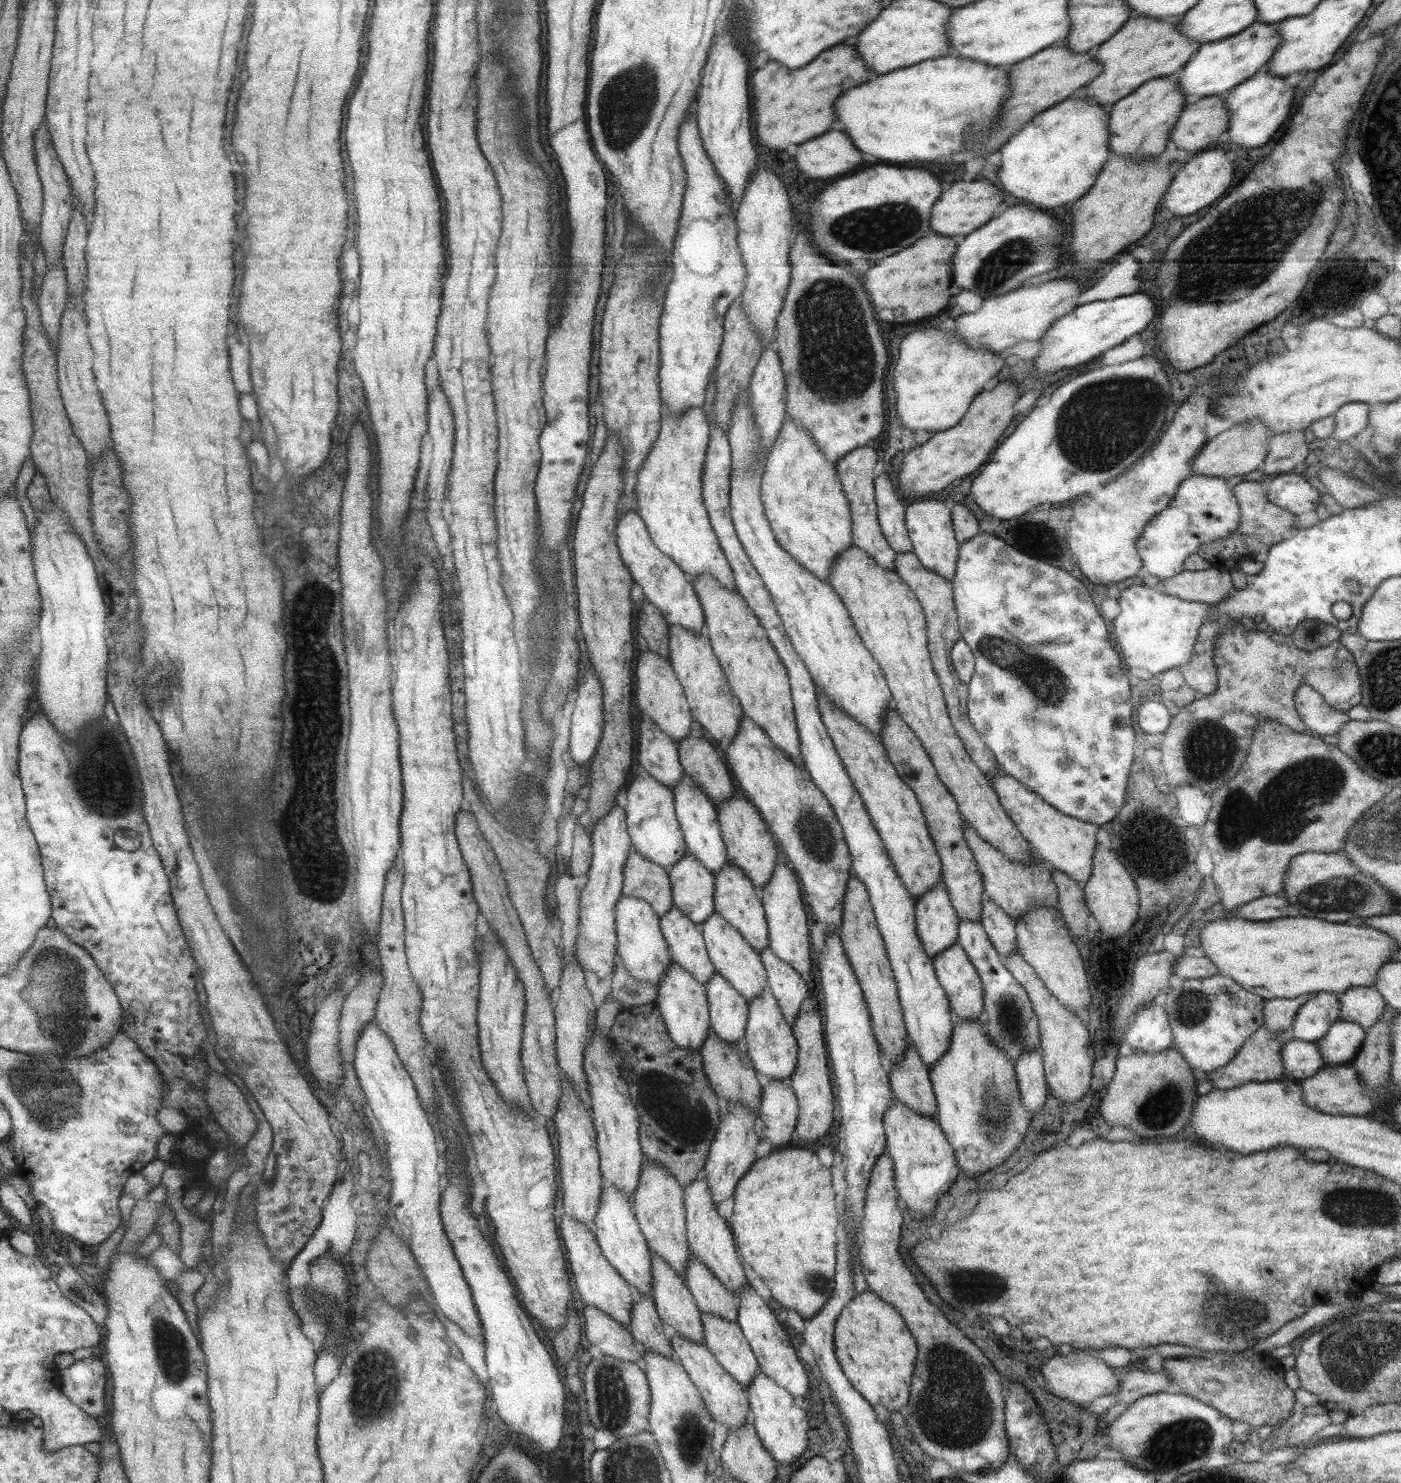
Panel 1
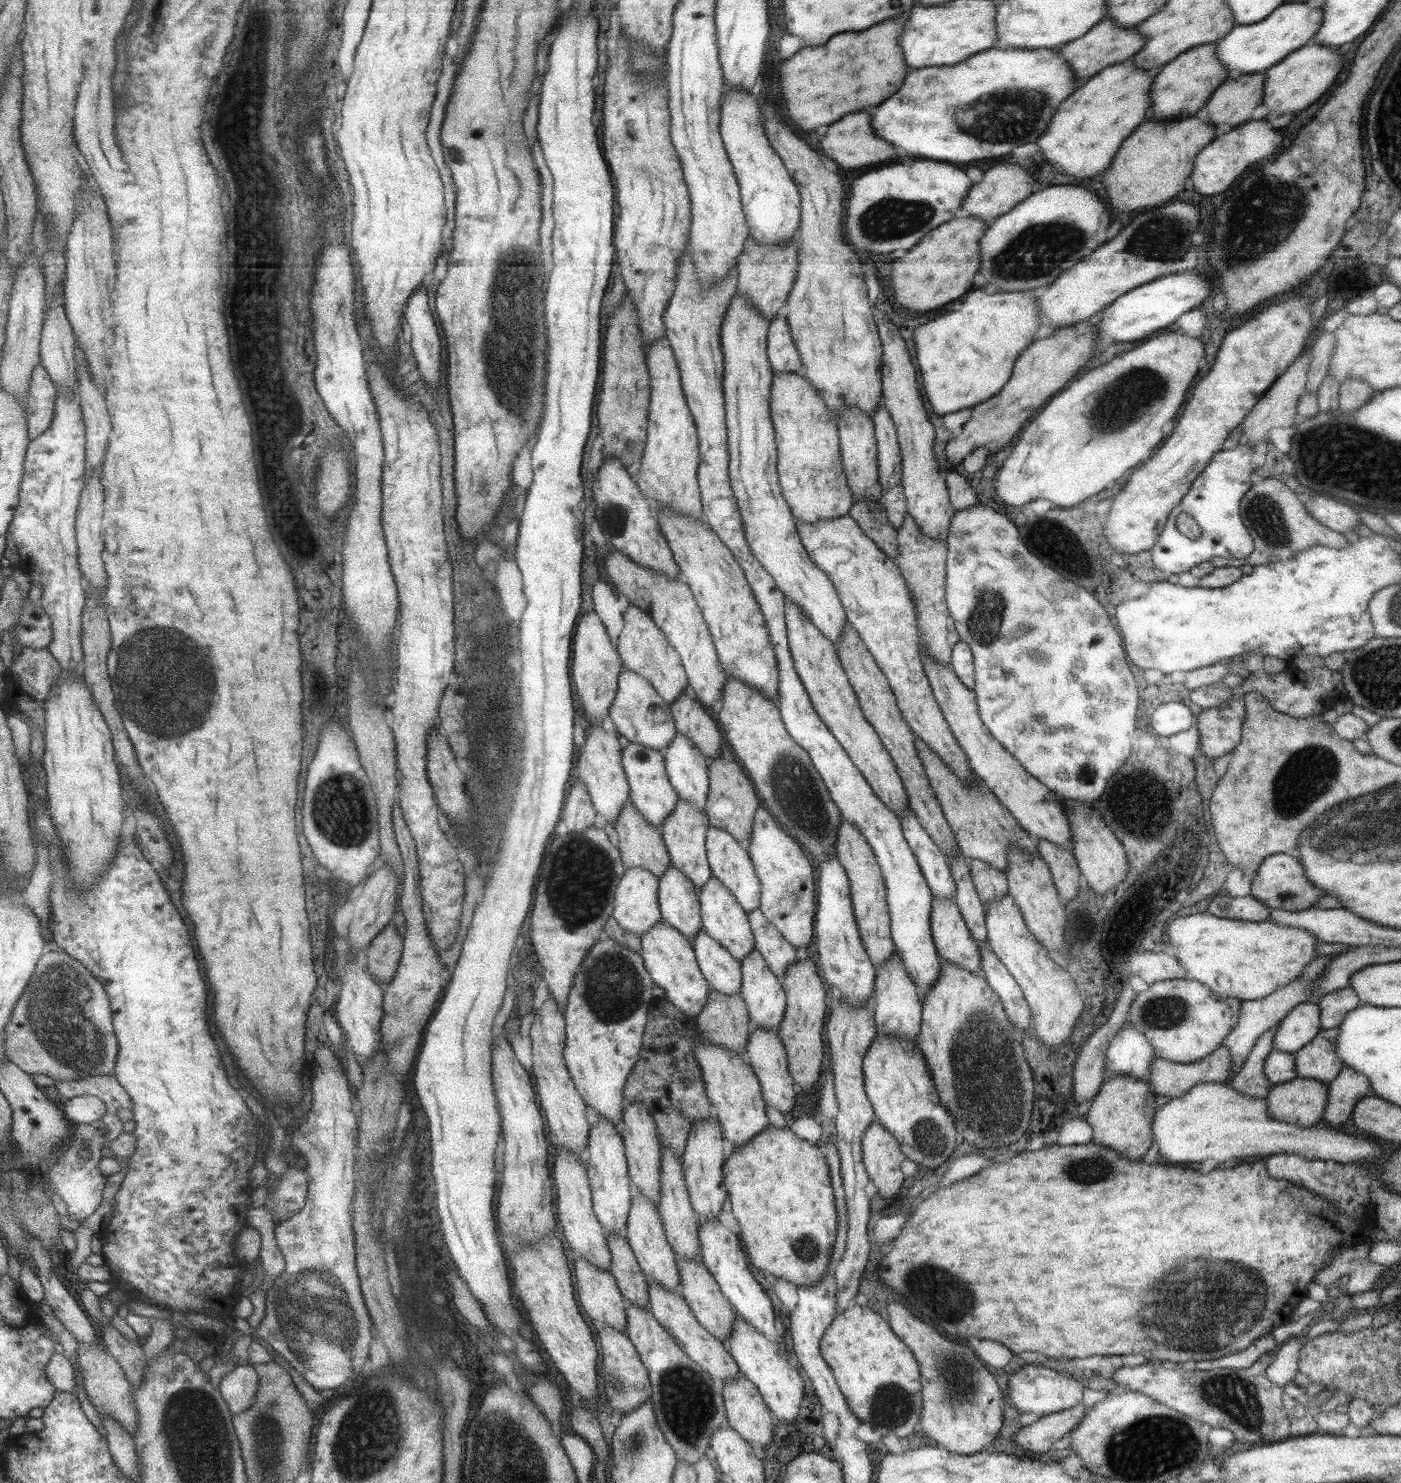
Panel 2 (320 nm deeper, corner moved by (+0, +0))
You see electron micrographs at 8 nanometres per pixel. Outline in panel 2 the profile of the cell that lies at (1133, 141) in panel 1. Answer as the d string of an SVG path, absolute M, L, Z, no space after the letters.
M1216 43L1188 48L1155 71L1150 92L1150 114L1154 120L1180 119L1200 114L1211 93L1228 77L1228 70L1216 55Z

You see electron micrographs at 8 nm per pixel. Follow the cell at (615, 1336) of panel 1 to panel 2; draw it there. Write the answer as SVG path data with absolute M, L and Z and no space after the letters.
M575 1257L575 1292L579 1306L596 1325L611 1326L625 1333L627 1320L623 1298L608 1271L593 1268L585 1258Z

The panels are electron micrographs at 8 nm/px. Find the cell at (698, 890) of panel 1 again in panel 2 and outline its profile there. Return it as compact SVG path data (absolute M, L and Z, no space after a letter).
M678 799L673 812L669 816L665 816L659 826L670 864L681 871L697 888L712 875L705 849L705 835L708 825L707 816L703 812L693 808L689 802Z

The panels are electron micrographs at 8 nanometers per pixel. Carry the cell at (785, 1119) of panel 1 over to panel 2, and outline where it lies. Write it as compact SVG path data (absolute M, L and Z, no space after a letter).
M752 1026L745 1043L744 1058L755 1073L766 1104L779 1112L789 1112L795 1104L796 1087L788 1071L786 1050L776 1031Z

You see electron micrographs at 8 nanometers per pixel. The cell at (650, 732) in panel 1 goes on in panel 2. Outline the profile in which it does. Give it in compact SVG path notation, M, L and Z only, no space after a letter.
M625 667L619 671L616 693L608 706L608 716L615 724L616 732L628 741L658 751L665 748L677 732L670 713L670 704L655 692L648 680Z

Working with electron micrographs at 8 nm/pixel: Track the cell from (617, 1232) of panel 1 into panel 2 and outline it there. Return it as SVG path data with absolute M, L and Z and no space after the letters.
M597 1117L597 1122L589 1129L584 1164L588 1183L592 1194L592 1209L599 1224L607 1233L624 1234L627 1211L630 1207L631 1192L629 1184L631 1179L628 1175L624 1144L620 1133L613 1123L605 1117Z

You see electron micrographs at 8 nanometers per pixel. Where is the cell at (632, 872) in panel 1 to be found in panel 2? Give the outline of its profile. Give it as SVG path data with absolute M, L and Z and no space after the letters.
M625 804L617 818L614 820L613 830L617 835L617 849L626 869L631 867L641 867L652 872L656 878L670 865L670 858L662 840L662 834L658 827L649 824L643 816L629 804Z

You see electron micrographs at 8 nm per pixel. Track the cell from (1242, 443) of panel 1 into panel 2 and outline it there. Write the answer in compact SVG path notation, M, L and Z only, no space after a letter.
M1304 349L1292 364L1275 380L1273 384L1263 393L1263 396L1253 405L1253 408L1245 415L1245 418L1240 423L1243 432L1239 437L1239 444L1245 446L1253 446L1257 448L1259 442L1268 442L1268 430L1270 428L1294 426L1298 420L1296 411L1297 400L1304 394L1307 382L1307 367L1311 360L1311 349Z

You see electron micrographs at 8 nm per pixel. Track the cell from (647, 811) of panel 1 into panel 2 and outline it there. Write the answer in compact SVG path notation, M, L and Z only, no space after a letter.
M627 741L620 754L621 766L627 778L630 804L649 824L658 827L665 816L669 816L677 804L677 796L669 784L660 751L648 746Z

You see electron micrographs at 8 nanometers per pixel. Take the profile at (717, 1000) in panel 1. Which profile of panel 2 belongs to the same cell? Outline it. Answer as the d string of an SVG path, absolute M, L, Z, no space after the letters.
M701 928L692 938L692 949L701 974L711 989L731 996L739 994L740 963Z

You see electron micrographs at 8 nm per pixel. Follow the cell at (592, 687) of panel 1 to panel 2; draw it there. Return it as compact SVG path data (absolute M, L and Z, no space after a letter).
M593 609L584 613L577 622L572 634L571 648L573 648L571 680L575 684L582 709L588 720L600 722L603 716L608 715L608 706L615 696L617 677L623 666L610 641L610 636L602 627L601 621Z

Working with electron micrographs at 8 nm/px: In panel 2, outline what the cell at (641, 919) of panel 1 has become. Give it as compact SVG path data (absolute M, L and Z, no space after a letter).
M641 867L626 869L619 879L614 892L614 905L611 918L621 925L621 928L634 932L639 938L655 923L661 922L657 898L658 879L656 876Z

